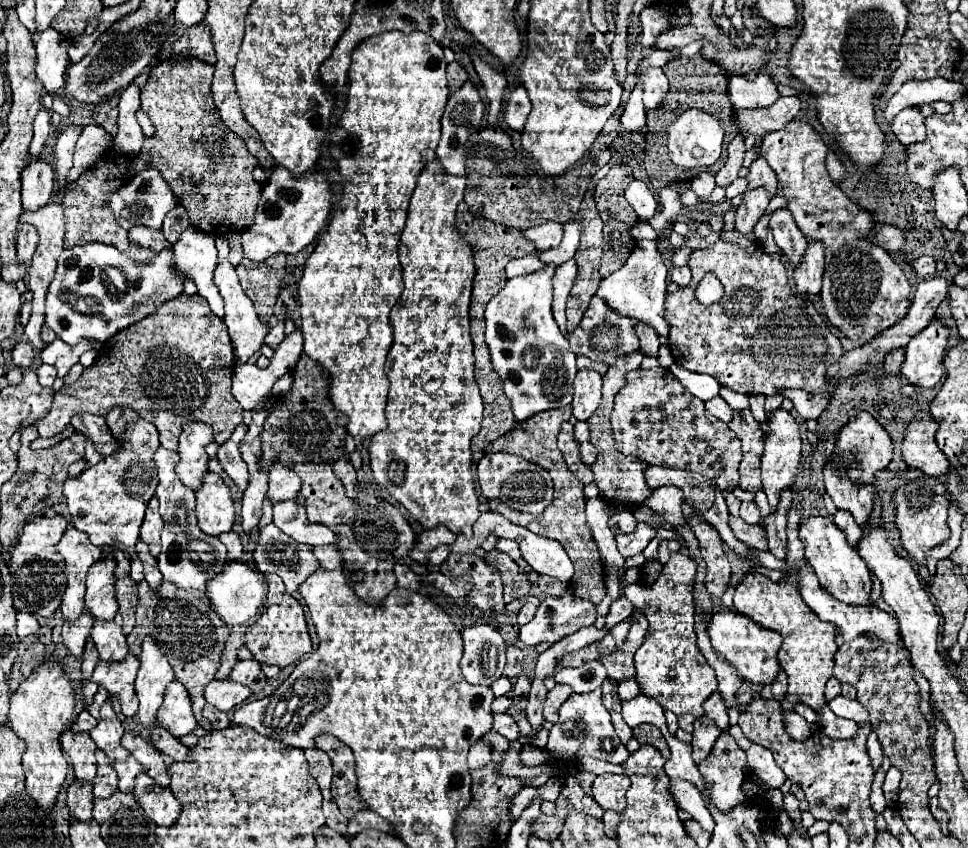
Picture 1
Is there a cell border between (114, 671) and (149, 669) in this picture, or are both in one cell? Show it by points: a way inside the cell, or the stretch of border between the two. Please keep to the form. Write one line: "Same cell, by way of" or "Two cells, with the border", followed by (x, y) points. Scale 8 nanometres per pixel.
Two cells, with the border (136, 719), (137, 711), (139, 708), (139, 700), (135, 693), (135, 679), (138, 675), (139, 670), (139, 657)

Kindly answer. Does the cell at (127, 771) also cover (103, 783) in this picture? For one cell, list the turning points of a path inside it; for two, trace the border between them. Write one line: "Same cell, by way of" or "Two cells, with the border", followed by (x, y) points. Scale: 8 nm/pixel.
Two cells, with the border (113, 761), (114, 770), (116, 770), (119, 778), (118, 791)

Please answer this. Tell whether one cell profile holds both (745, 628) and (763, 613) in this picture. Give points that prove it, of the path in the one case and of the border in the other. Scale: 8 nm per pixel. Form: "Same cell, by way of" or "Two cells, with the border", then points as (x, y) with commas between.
Two cells, with the border (734, 610), (738, 614), (742, 614), (742, 616), (747, 616), (756, 624), (762, 626), (762, 628), (779, 632), (783, 642), (778, 653)

